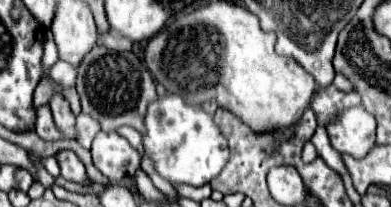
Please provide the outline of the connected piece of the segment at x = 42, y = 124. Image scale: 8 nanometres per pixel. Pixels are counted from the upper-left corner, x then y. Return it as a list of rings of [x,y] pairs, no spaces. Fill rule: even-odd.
[[[44,105],[44,107],[40,107],[36,111],[36,129],[34,131],[46,143],[60,139],[60,131],[56,129],[56,123],[52,121],[52,113],[50,113],[50,107],[48,105]]]

